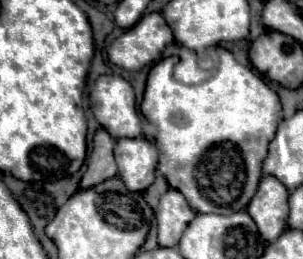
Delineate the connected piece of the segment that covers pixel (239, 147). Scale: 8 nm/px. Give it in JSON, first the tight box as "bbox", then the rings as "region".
{"bbox":[140,47,282,215],"region":[[[218,47],[218,57],[218,71],[212,75],[212,79],[200,85],[184,85],[174,79],[172,67],[176,57],[158,61],[148,73],[148,83],[140,109],[144,117],[158,127],[158,171],[166,177],[168,185],[180,191],[188,199],[188,205],[198,213],[230,215],[236,211],[244,211],[252,195],[256,193],[262,177],[262,161],[266,159],[268,143],[272,141],[272,135],[276,133],[276,127],[280,123],[282,107],[278,95],[252,69],[240,65],[230,51]]]}

